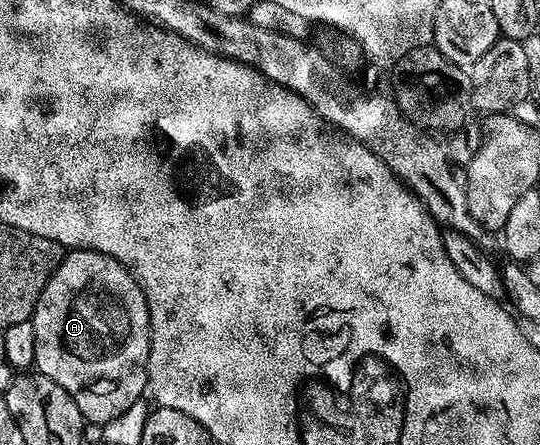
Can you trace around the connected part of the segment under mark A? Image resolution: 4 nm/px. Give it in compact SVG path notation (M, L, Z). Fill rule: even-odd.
M88 249L70 250L49 283L45 283L30 321L33 331L37 331L34 368L71 396L84 422L103 426L144 396L151 346L149 307L137 279L117 259Z

